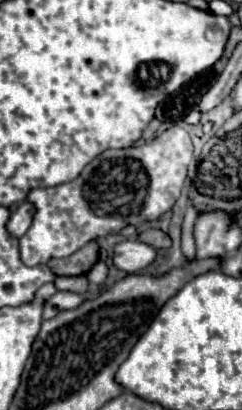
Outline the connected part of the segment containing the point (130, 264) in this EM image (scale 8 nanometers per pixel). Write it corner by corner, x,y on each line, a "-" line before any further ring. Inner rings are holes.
121,241
115,245
111,259
117,269
125,273
137,273
155,259
155,251
151,245
141,241

